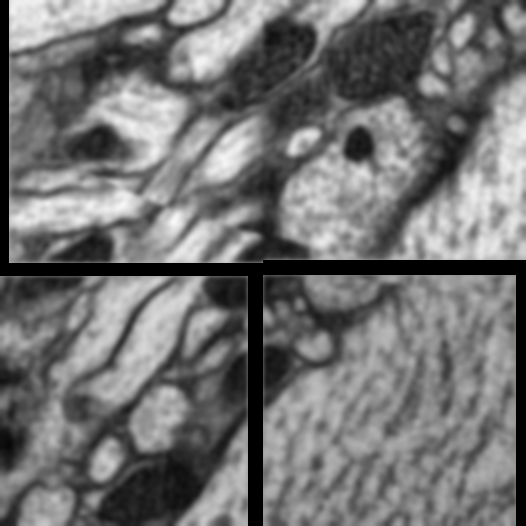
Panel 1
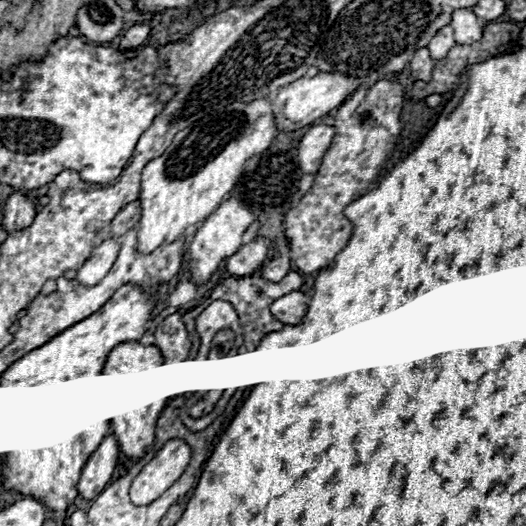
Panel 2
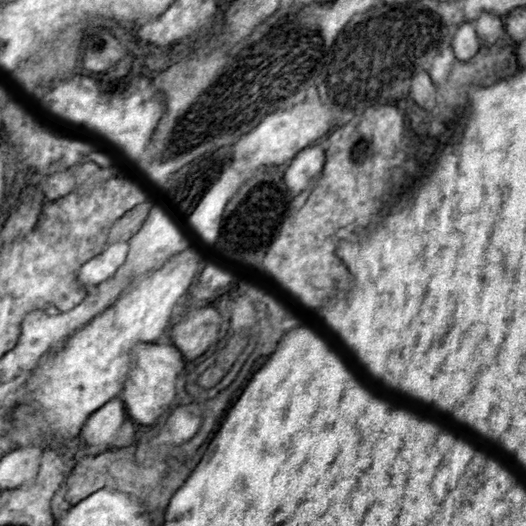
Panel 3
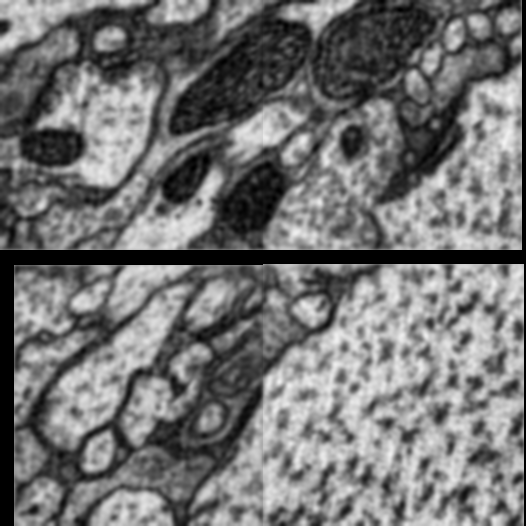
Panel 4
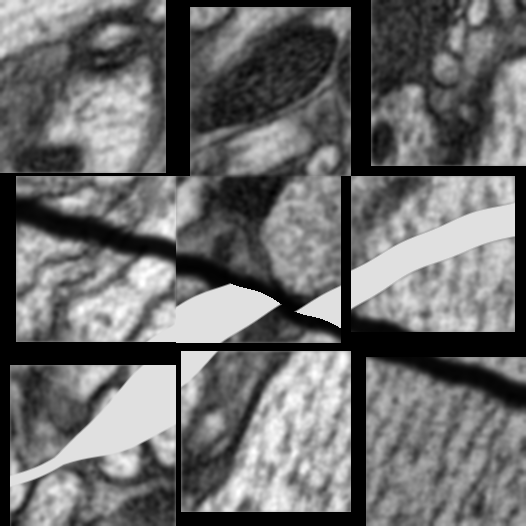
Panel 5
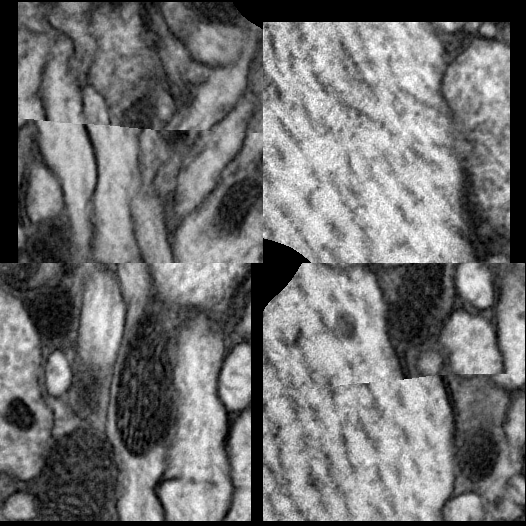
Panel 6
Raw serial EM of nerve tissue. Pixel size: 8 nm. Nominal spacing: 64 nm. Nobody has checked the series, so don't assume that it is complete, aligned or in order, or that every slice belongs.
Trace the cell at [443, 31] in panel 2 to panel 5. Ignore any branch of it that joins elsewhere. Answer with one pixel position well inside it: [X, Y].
[456, 41]

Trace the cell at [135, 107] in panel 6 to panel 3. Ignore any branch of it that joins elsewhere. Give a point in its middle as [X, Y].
[132, 224]

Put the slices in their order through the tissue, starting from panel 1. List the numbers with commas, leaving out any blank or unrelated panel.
1, 6, 5, 4, 3, 2

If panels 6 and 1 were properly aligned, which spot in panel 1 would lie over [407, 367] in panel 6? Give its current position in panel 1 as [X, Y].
[211, 455]

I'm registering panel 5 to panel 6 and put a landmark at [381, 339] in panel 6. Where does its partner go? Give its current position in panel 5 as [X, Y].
[231, 482]

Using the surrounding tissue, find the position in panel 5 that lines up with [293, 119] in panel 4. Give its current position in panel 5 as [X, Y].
[319, 129]

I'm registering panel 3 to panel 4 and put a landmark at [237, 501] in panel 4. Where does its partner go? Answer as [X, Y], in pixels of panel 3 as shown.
[215, 506]

